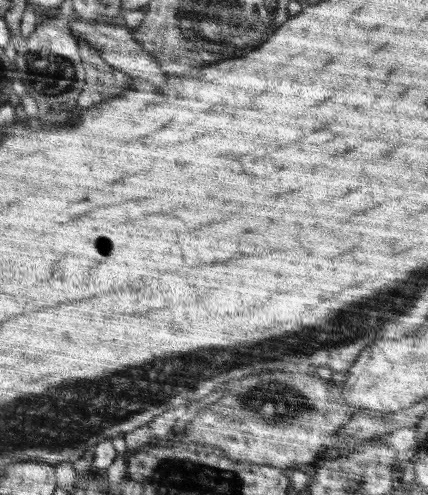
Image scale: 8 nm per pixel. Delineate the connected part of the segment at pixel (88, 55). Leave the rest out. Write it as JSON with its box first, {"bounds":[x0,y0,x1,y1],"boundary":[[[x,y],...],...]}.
{"bounds":[78,38,132,108],"boundary":[[[80,38],[82,47],[81,54],[83,61],[87,66],[87,86],[83,90],[83,94],[78,100],[78,104],[82,108],[92,108],[97,104],[112,100],[121,94],[124,94],[132,87],[132,78],[120,69],[112,66],[104,57],[103,52],[96,48],[89,40]]]}

